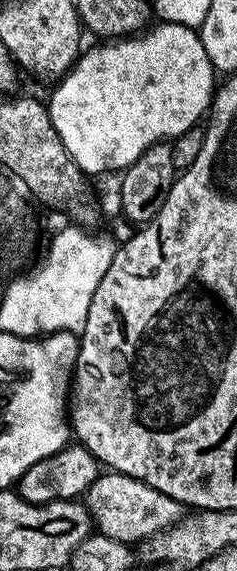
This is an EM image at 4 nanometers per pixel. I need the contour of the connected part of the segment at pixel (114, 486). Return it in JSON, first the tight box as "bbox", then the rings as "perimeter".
{"bbox":[85,470,183,546],"perimeter":[[[105,470],[85,492],[85,509],[96,531],[107,538],[115,538],[130,546],[140,545],[142,540],[150,540],[155,534],[165,532],[172,524],[183,518],[183,506],[175,498],[139,482],[122,472]]]}

